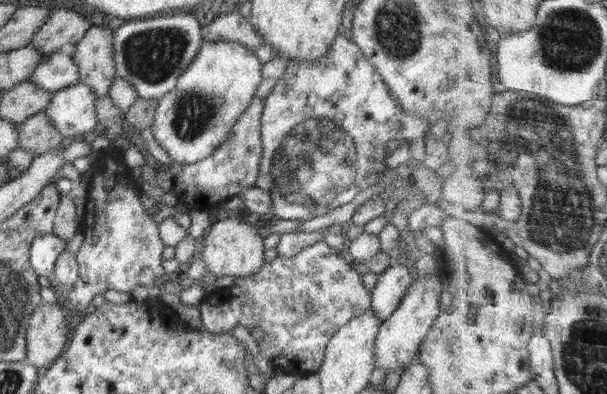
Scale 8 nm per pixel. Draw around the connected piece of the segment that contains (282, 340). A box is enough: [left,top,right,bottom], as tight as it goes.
[199,240,372,377]

